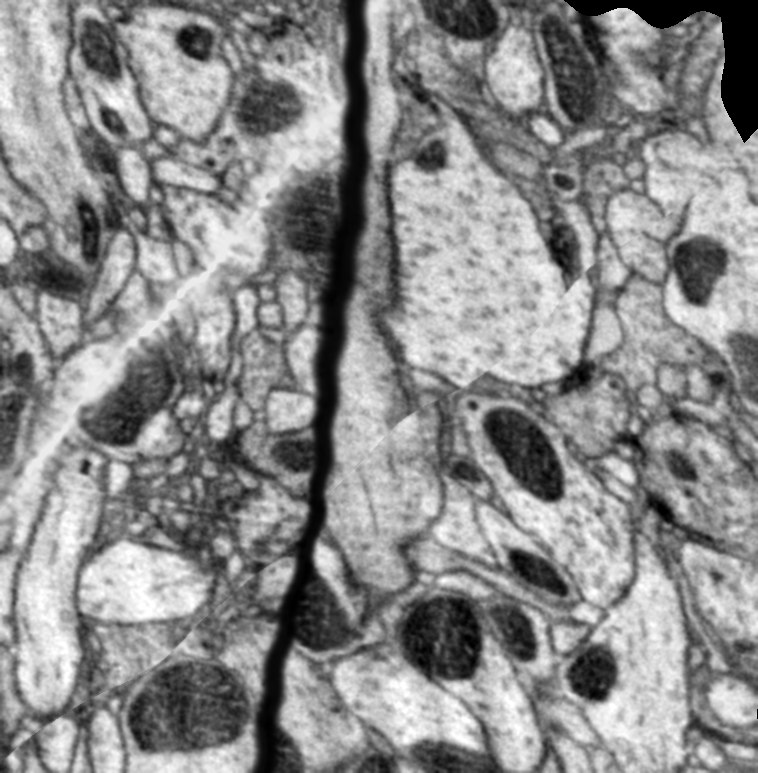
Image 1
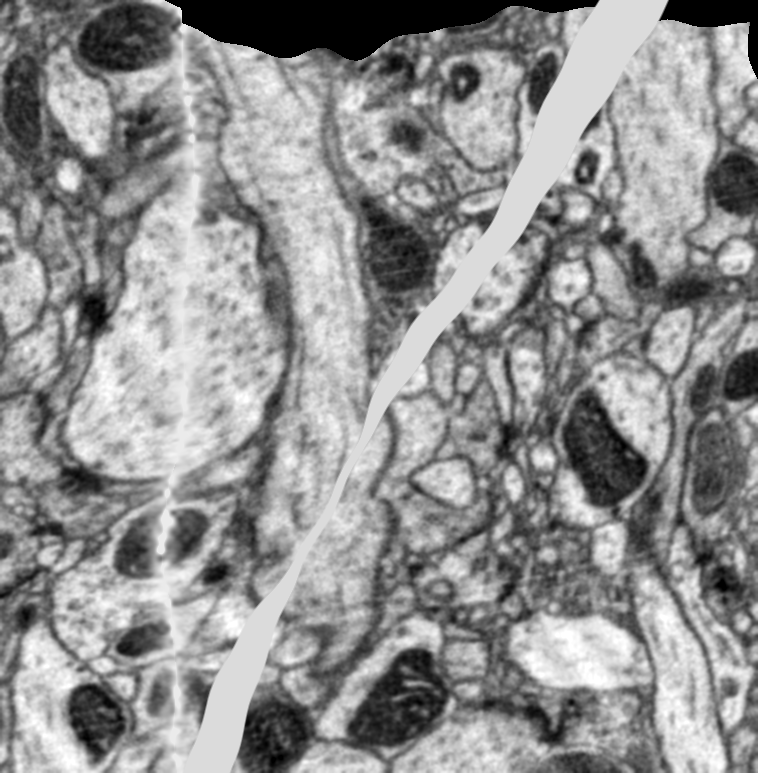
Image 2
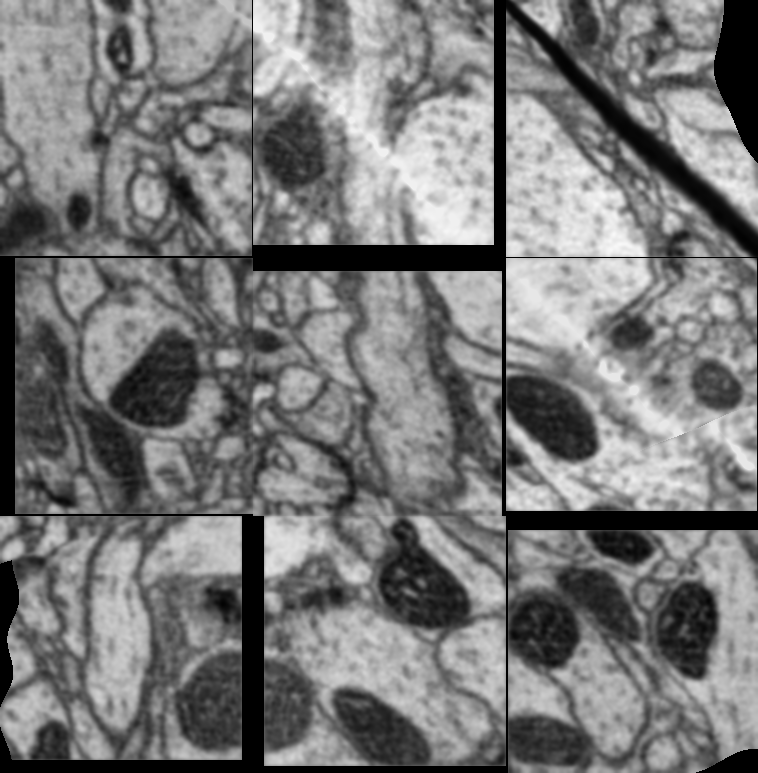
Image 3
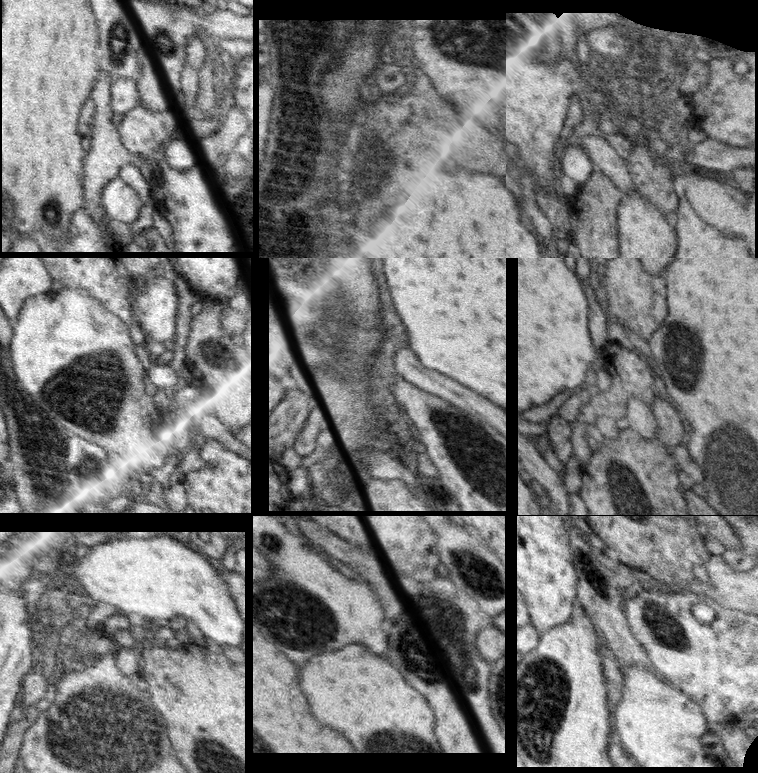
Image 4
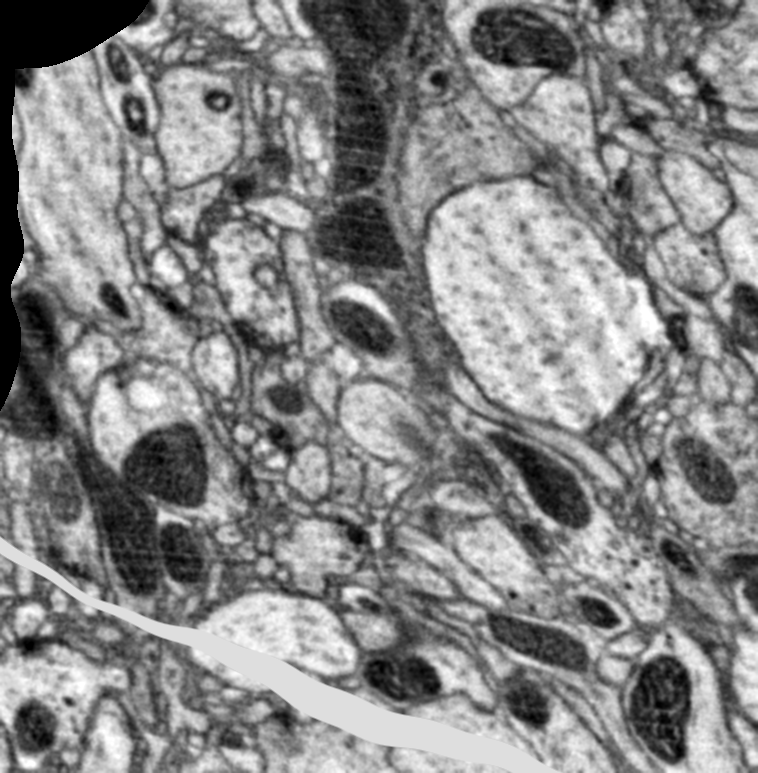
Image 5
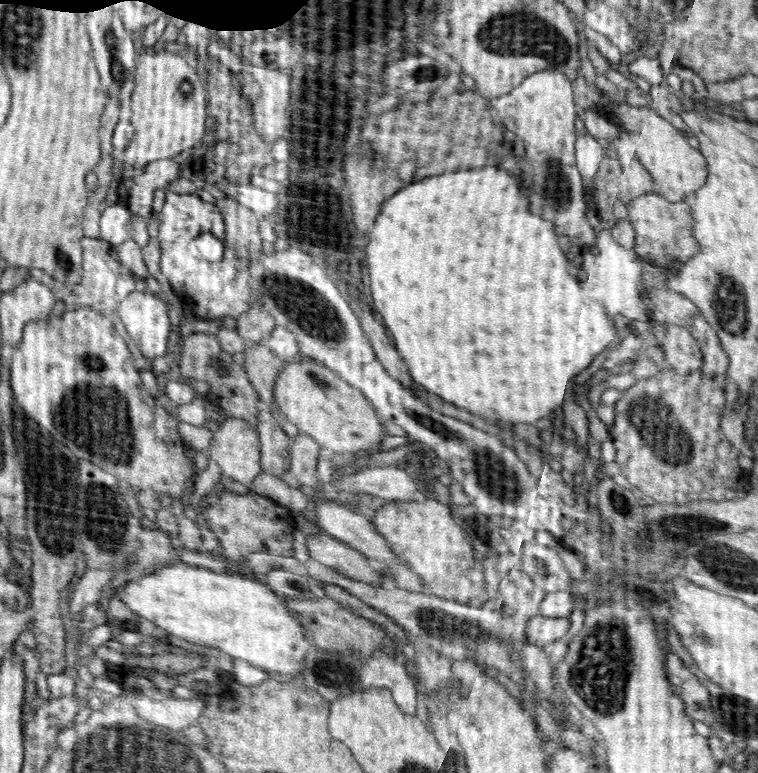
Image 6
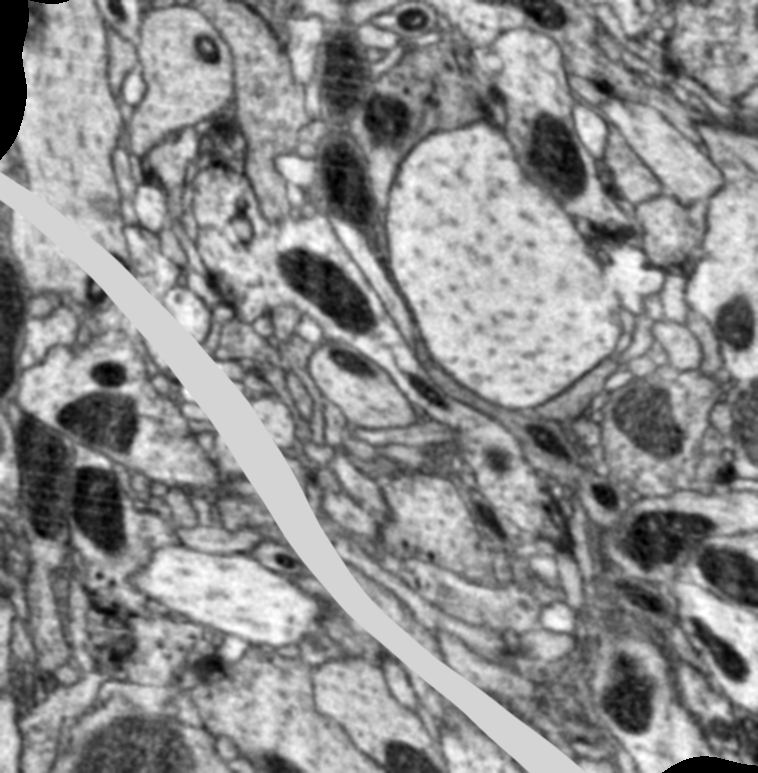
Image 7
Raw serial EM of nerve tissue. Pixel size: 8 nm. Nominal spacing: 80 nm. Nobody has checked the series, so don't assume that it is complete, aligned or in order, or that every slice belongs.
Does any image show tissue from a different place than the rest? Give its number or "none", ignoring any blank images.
none

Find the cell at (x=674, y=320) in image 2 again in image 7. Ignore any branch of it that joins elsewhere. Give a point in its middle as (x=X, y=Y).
(x=58, y=328)

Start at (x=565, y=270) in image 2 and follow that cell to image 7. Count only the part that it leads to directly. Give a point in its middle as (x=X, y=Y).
(x=151, y=206)

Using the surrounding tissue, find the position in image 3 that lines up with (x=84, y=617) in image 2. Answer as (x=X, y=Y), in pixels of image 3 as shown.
(x=678, y=491)

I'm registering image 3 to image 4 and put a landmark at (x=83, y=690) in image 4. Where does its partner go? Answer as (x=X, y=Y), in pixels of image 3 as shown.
(x=206, y=669)

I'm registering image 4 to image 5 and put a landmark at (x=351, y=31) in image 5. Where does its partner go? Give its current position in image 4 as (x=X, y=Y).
(x=302, y=31)

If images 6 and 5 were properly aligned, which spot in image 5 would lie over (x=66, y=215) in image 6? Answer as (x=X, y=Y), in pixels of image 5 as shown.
(x=114, y=262)

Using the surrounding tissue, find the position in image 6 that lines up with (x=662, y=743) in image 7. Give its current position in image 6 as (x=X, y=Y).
(x=633, y=720)

